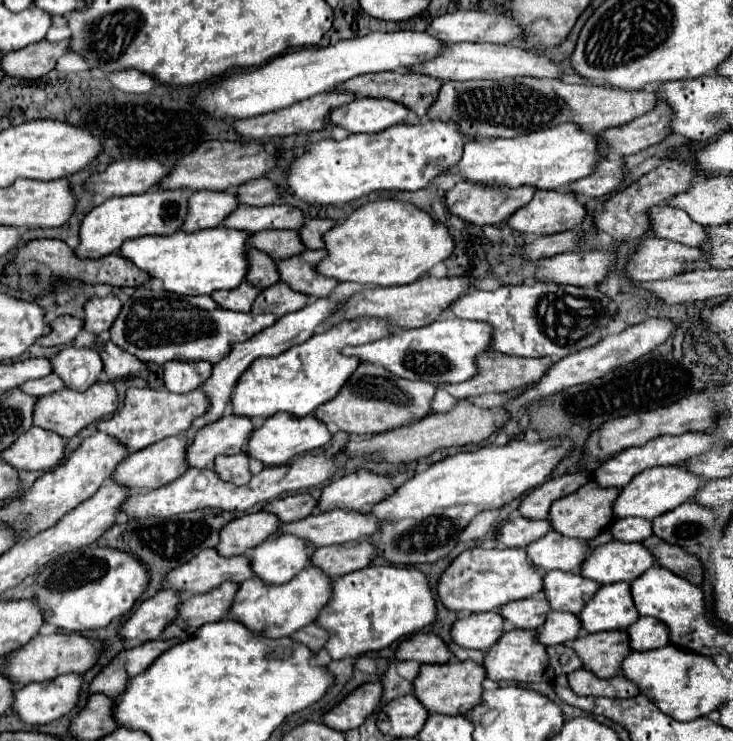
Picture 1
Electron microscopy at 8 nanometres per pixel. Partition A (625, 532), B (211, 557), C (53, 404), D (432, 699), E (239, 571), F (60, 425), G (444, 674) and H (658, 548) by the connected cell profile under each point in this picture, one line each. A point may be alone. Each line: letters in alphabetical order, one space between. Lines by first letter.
A
B E
C F
D G
H

